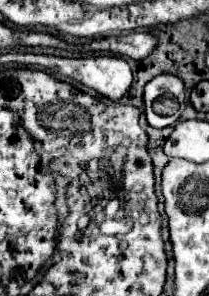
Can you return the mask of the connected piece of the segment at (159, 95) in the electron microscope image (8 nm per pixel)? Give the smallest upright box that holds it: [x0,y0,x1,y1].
[144,73,186,127]

